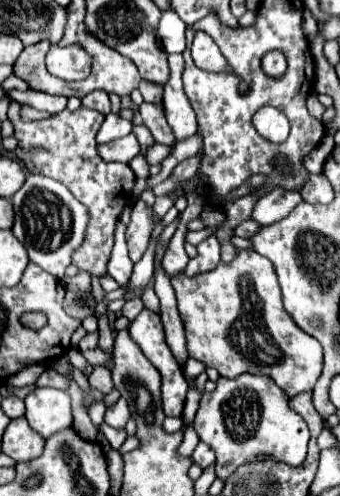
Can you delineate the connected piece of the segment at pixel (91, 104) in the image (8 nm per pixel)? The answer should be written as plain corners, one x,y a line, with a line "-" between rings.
95,91
89,93
87,97
83,97
83,107
87,109
95,109
101,115
109,115
109,95
105,91

